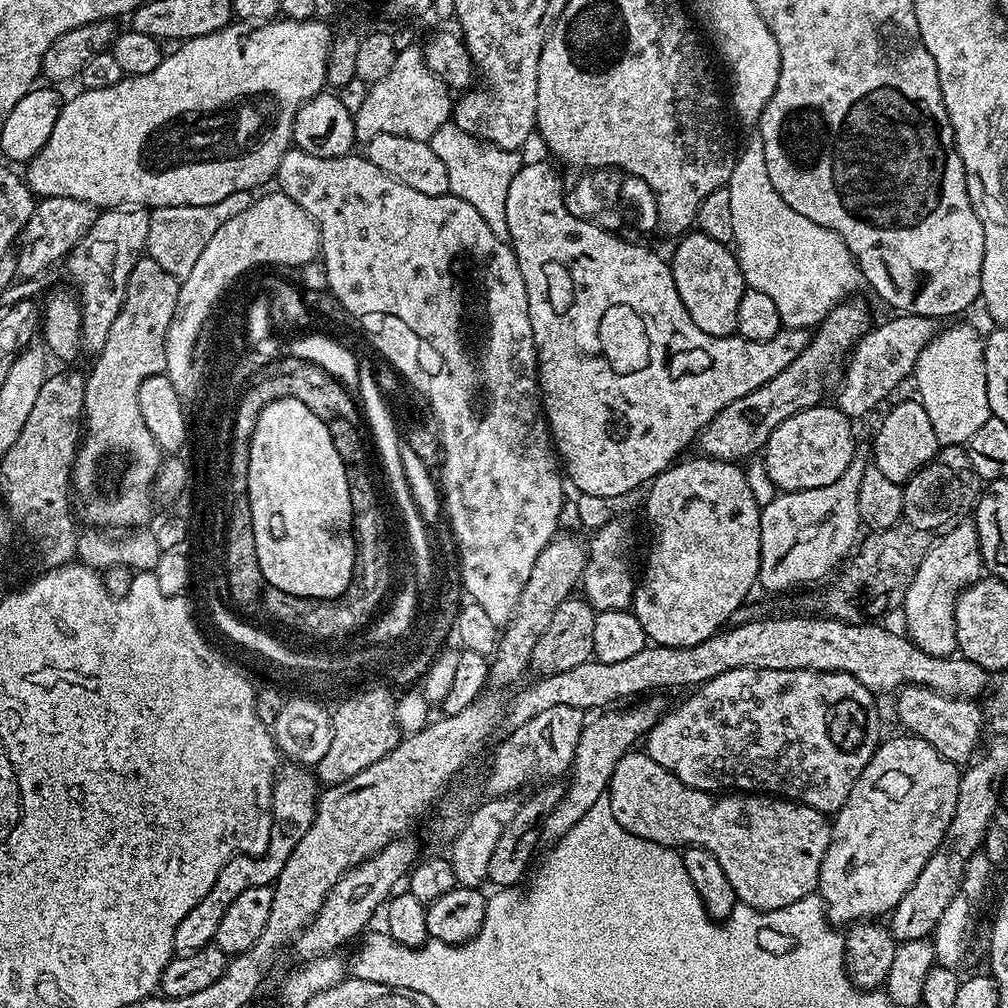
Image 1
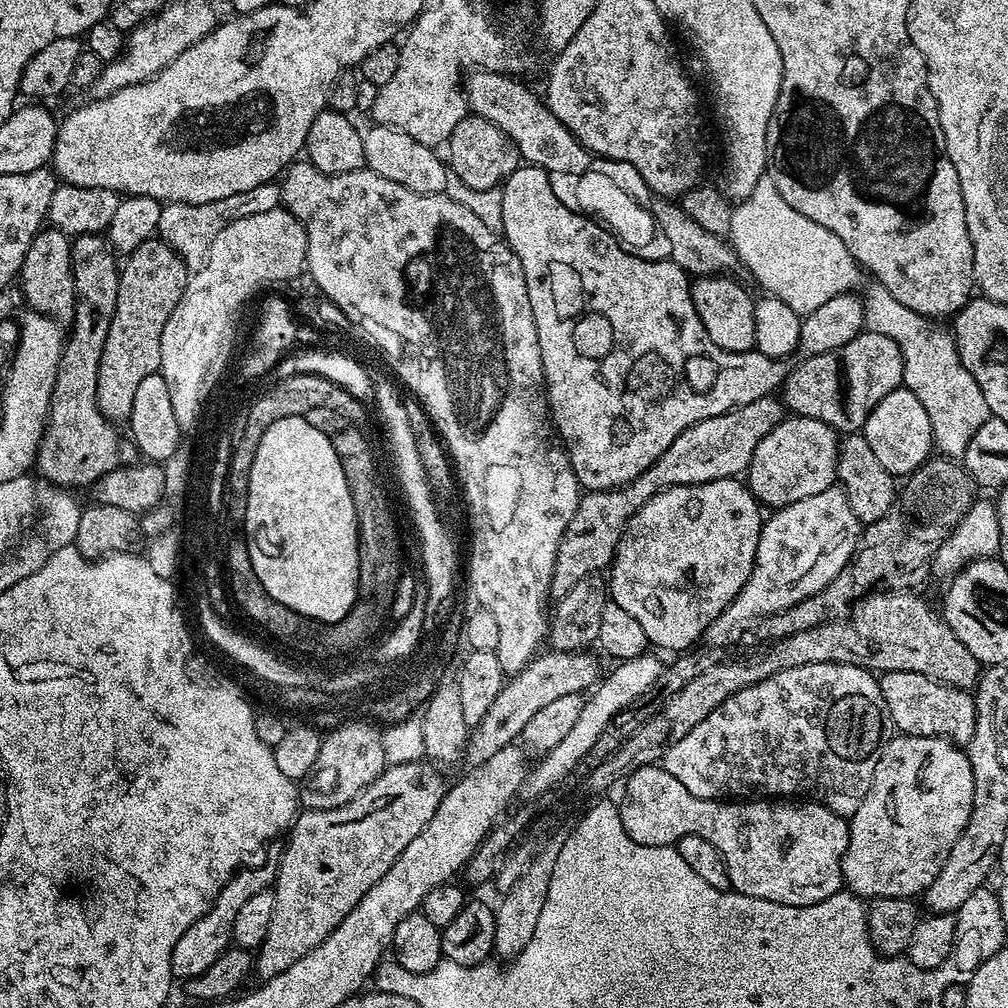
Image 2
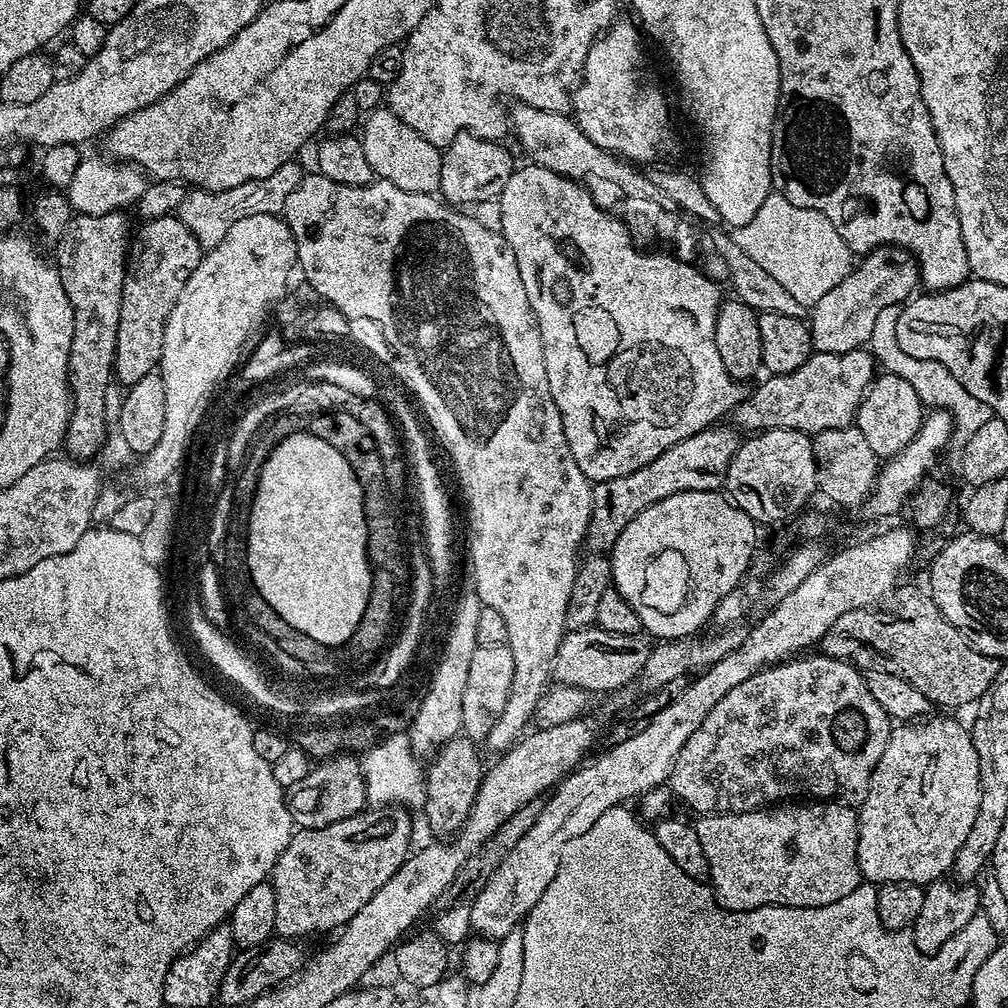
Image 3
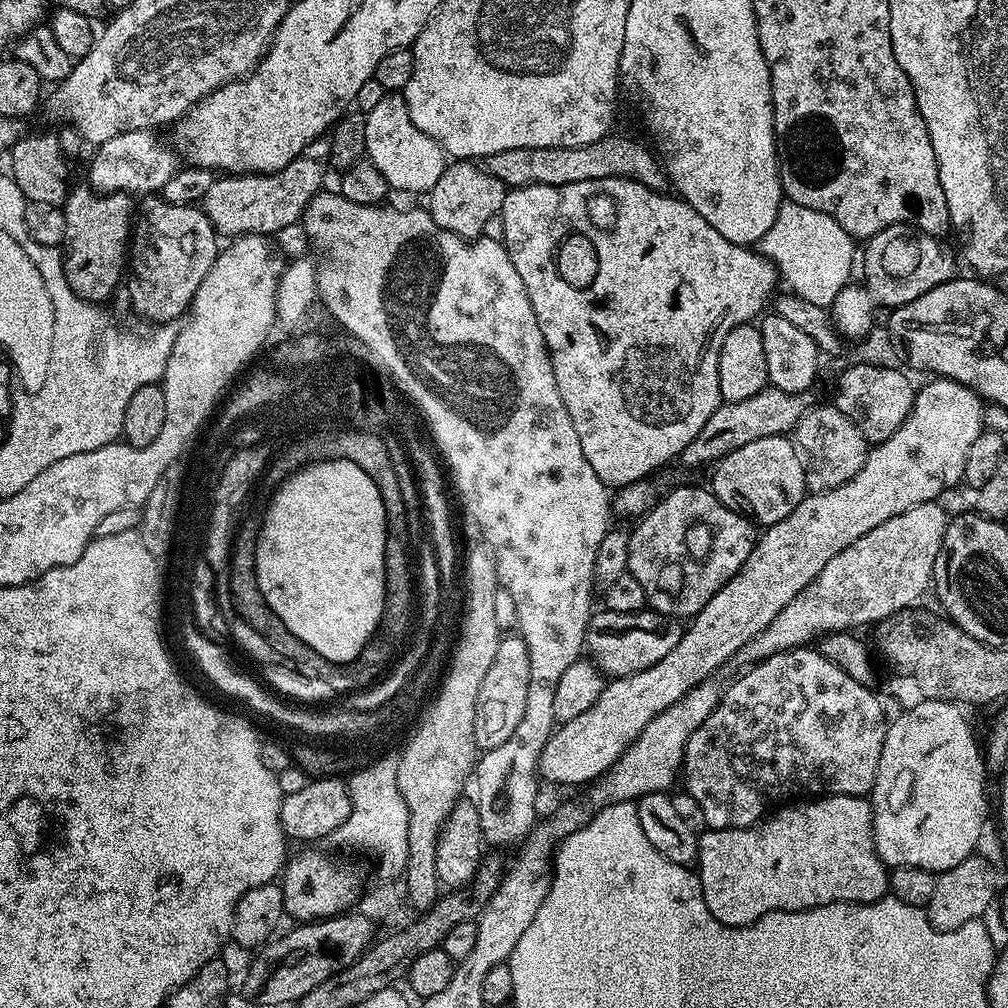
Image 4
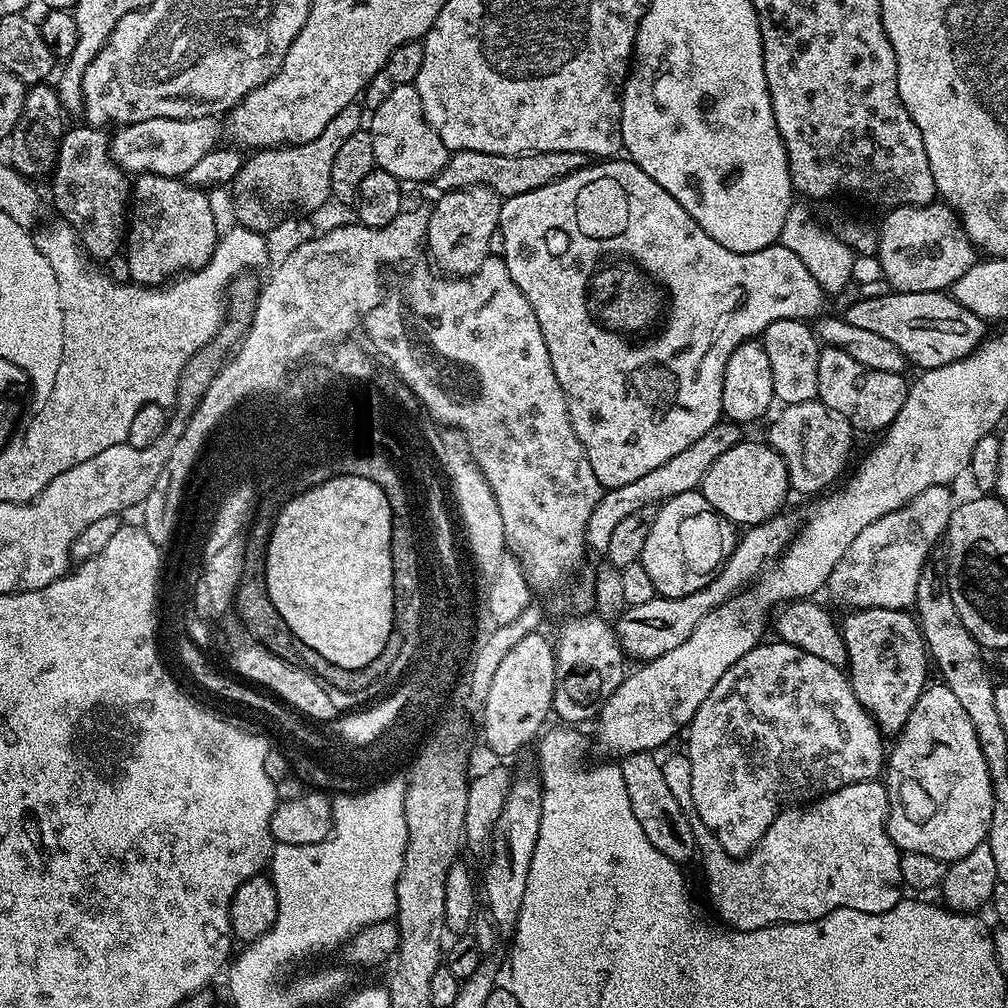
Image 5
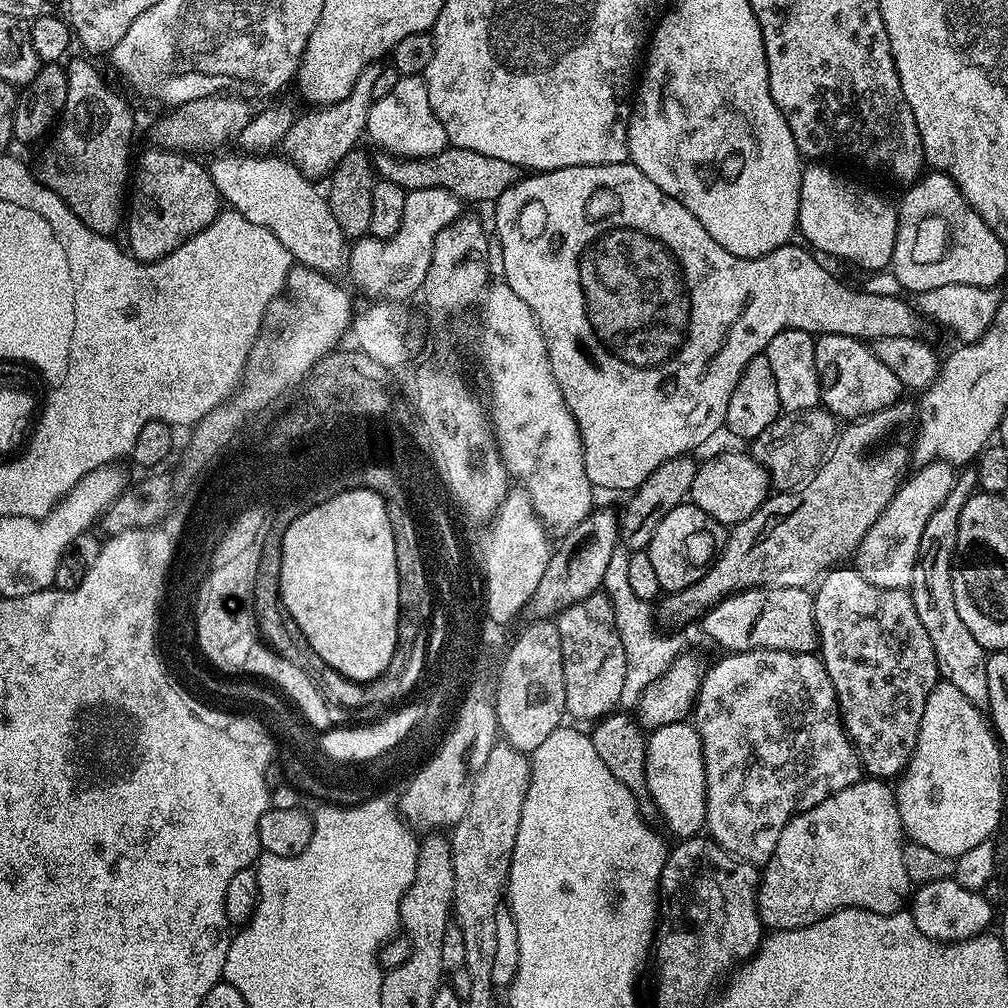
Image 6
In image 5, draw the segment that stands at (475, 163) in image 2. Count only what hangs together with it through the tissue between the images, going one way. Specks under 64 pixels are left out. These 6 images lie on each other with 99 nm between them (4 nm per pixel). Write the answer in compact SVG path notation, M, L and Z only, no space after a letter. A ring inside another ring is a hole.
M486 186L459 188L435 197L436 205L431 205L428 214L428 234L426 252L432 255L431 263L441 273L457 278L473 276L490 258L490 234L500 226L500 205L502 198Z

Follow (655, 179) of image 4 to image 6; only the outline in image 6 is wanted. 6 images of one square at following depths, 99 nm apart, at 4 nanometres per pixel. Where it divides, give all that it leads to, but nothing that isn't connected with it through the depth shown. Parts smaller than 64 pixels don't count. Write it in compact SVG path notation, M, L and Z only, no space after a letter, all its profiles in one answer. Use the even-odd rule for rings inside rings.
M451 146L426 158L396 156L392 152L380 150L375 153L374 167L379 179L394 182L394 186L402 186L405 193L441 188L450 190L462 202L495 202L502 194L506 194L506 190L510 190L510 186L522 179L522 169L510 162L502 162L502 158L486 158L486 154L478 154L478 150L462 150Z

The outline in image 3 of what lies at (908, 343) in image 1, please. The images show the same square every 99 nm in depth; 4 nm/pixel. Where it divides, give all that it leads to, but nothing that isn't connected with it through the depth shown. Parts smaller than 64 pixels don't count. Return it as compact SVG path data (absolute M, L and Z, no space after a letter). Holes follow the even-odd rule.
M855 348L846 354L813 351L790 374L769 375L730 413L737 429L755 434L766 430L798 430L815 434L827 428L846 428L855 421L878 365L871 351Z

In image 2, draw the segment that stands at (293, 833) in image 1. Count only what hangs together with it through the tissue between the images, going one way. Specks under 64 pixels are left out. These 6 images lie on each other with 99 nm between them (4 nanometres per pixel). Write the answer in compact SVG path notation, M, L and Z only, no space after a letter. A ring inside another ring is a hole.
M275 863L260 864L257 868L248 867L241 867L239 872L235 872L228 879L226 886L220 888L218 898L214 898L210 910L202 914L202 918L198 918L198 922L194 922L190 930L186 930L182 938L178 938L178 942L174 942L172 974L177 981L187 982L193 980L195 976L206 974L206 970L210 970L210 966L214 966L214 962L218 962L221 954L233 943L232 931L234 918L238 918L238 910L242 910L242 905L248 899L254 898L254 894L262 894L262 890L275 885L277 869Z

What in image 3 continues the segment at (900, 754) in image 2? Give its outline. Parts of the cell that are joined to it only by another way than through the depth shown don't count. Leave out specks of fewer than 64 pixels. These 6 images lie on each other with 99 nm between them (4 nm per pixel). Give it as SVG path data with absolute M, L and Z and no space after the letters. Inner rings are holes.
M933 715L923 722L908 722L897 727L888 740L886 750L882 750L882 758L878 758L878 766L872 775L872 785L866 794L864 803L859 805L858 815L858 866L861 877L869 884L877 886L886 882L910 882L927 886L936 880L947 877L953 871L956 863L956 855L966 842L966 836L970 834L970 828L974 826L974 818L978 818L978 798L980 797L980 771L978 770L978 754L974 750L972 733L964 728L956 720L947 720L944 716Z

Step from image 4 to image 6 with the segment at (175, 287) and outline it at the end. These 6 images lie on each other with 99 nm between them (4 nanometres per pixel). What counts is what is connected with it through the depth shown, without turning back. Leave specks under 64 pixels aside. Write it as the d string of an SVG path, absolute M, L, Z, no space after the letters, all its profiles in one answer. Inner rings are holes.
M152 146L149 152L142 153L137 160L135 157L134 171L130 176L130 199L126 204L127 251L145 262L161 259L188 243L188 239L199 234L204 227L210 226L221 211L220 191L214 186L212 176L203 163L200 165L191 155L173 152L171 148Z

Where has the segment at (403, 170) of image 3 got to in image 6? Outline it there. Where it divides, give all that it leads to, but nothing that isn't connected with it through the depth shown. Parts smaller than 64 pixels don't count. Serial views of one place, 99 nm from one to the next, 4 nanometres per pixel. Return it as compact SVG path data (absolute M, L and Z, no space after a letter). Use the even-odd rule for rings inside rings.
M401 76L390 94L372 101L366 136L377 144L377 149L410 158L426 158L449 147L446 130L442 130L442 122L438 122L438 114L430 106L423 76Z

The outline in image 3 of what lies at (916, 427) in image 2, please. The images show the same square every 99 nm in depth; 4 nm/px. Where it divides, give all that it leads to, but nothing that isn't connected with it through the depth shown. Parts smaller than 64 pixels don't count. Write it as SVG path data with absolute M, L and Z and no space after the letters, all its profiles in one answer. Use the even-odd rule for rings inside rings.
M880 374L873 379L864 394L864 400L856 412L854 426L862 430L870 450L877 458L891 458L901 452L918 434L920 423L924 420L926 409L923 402L914 394L914 389L906 378Z

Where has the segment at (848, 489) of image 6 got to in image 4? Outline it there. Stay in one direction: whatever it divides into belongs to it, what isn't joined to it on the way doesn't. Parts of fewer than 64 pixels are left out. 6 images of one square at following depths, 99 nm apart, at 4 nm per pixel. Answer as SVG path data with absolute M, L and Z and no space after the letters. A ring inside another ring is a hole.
M600 610L592 617L584 634L584 646L593 664L605 677L638 674L654 662L662 662L682 638L685 625L679 619L653 610L639 612L609 612Z

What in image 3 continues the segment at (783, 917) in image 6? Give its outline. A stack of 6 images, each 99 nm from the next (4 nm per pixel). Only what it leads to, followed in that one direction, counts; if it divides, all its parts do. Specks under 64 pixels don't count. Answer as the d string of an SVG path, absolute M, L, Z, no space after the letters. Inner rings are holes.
M784 802L771 810L704 814L694 827L708 863L708 880L716 901L728 912L762 906L821 908L846 898L862 883L858 866L858 826L855 807L839 802Z

